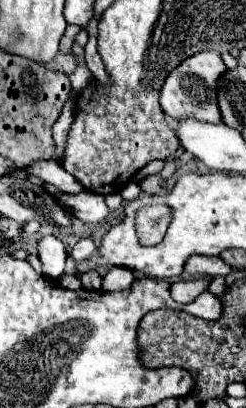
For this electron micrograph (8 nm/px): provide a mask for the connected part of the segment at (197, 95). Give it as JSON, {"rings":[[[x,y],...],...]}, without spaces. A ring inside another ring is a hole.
{"rings":[[[206,50],[206,52],[186,58],[168,74],[168,78],[162,84],[162,90],[160,90],[162,110],[172,118],[190,116],[190,118],[198,118],[198,120],[206,120],[206,122],[220,122],[222,118],[218,114],[214,86],[216,86],[218,74],[222,74],[222,72],[226,72],[226,66],[218,52]],[[184,80],[186,80],[186,84],[184,84]]]}

